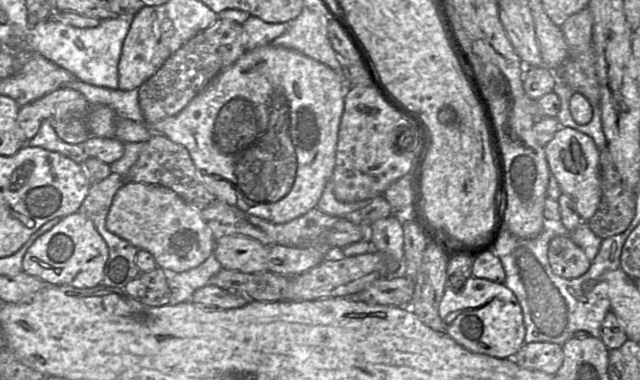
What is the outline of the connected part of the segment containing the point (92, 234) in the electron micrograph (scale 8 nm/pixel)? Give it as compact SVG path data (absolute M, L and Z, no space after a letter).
M80 212L69 214L50 230L39 236L26 251L23 271L47 284L75 288L93 288L103 281L108 260L108 245L94 223Z

